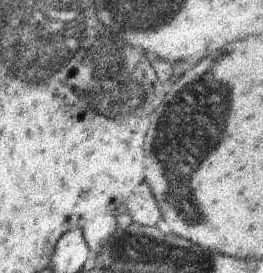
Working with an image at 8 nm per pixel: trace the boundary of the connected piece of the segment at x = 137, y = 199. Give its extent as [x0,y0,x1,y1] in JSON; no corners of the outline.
[126,182,161,226]

